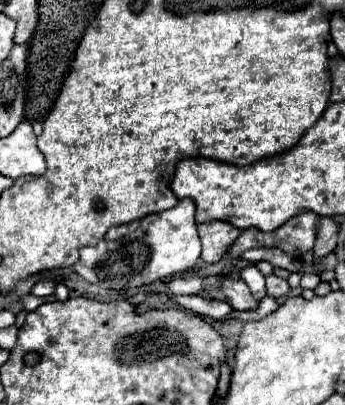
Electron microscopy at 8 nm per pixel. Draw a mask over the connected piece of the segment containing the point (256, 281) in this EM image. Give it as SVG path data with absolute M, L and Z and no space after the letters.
M253 264L247 266L246 270L240 271L240 277L251 288L251 292L257 300L261 300L265 296L265 276L261 274L261 270L257 266L253 266Z

